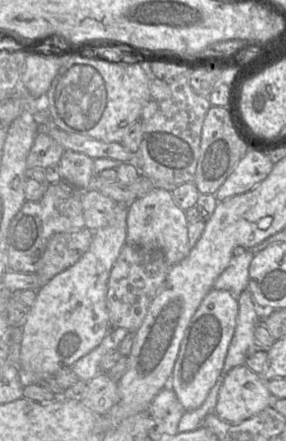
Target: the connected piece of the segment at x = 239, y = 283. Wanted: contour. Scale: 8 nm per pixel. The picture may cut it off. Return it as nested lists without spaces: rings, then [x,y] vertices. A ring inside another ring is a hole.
[[[249,249],[236,252],[229,266],[219,275],[213,289],[228,290],[236,297],[246,289],[249,283],[249,266],[254,254]]]

